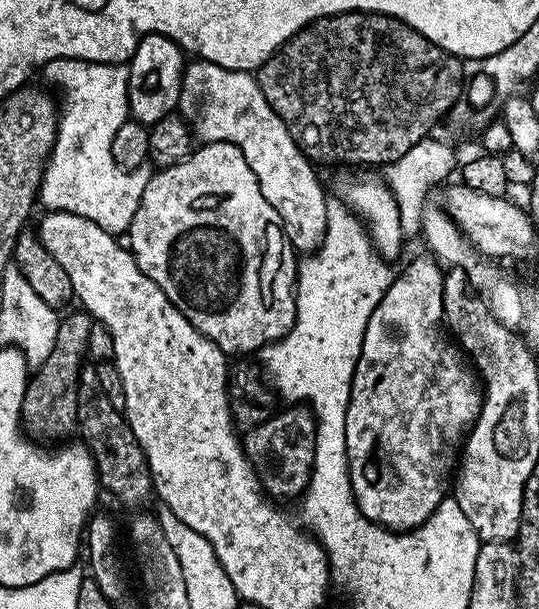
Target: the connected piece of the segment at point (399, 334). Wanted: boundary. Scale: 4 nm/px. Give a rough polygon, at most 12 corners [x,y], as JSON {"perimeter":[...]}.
{"perimeter":[[445,270],[393,276],[346,411],[360,513],[416,529],[484,406]]}

